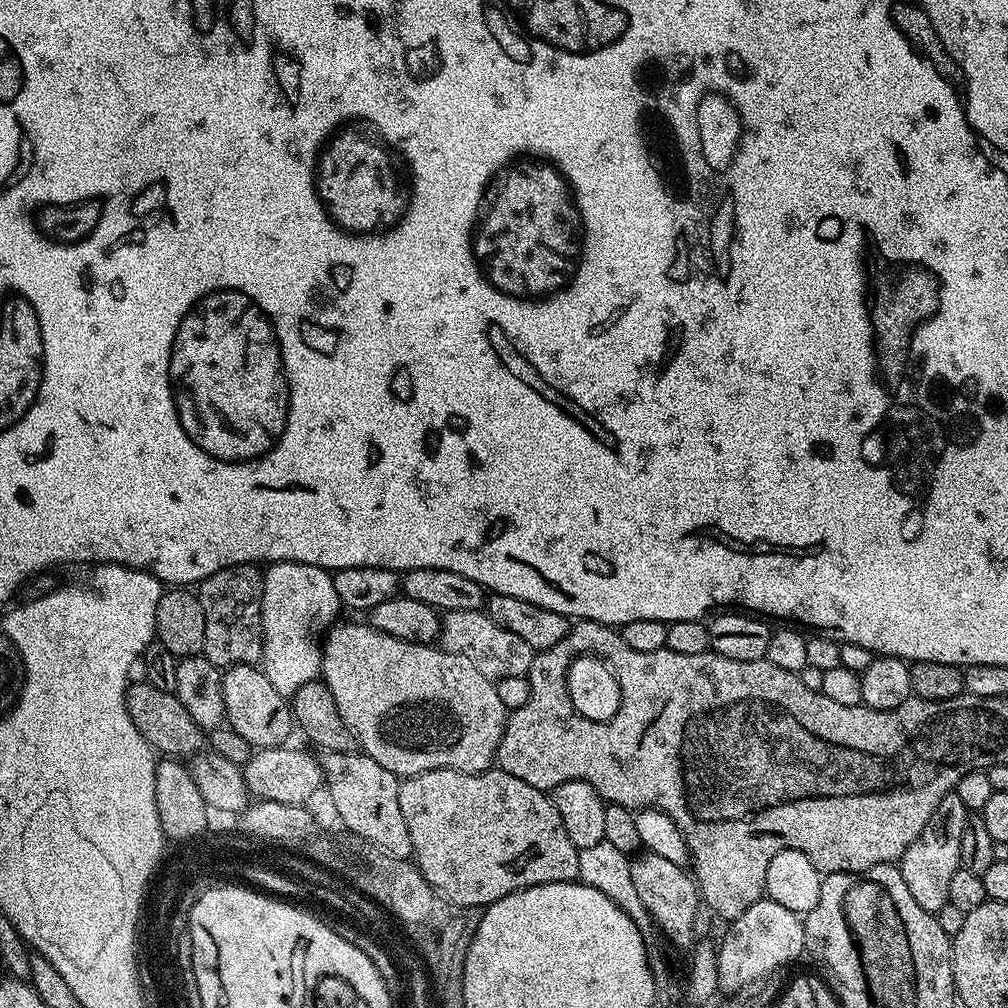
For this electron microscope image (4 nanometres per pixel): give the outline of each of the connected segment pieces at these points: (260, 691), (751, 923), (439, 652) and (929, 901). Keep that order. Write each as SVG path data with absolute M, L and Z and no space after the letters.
M235 664L222 677L221 690L227 708L227 727L232 727L256 750L287 745L288 735L294 732L292 710L289 701L274 688L264 671L251 664Z
M762 898L746 910L738 919L731 921L727 925L728 933L724 936L724 941L718 944L717 968L720 975L719 987L725 993L731 994L746 987L757 978L768 977L772 973L779 973L784 970L787 964L795 962L799 956L805 955L804 951L804 922L794 910L786 910L786 906L778 906L778 902Z
M367 622L361 624L337 623L327 629L325 640L322 640L321 673L322 679L327 684L330 694L334 694L334 706L338 714L342 714L342 722L356 736L356 743L363 755L374 758L378 766L390 770L398 778L417 776L430 770L439 768L453 768L459 772L487 772L493 767L496 760L496 751L500 748L500 739L504 733L506 710L502 706L502 698L498 698L498 690L495 683L470 658L466 658L460 652L446 652L443 647L430 644L415 644L414 642L402 642L402 638L394 638L390 634L382 634L382 630L373 628Z
M955 790L946 794L942 802L938 802L938 810L930 814L930 822L922 826L922 834L906 846L900 855L898 867L906 886L910 889L914 902L922 906L922 910L937 913L940 907L948 903L950 881L960 869L960 851L962 850L962 830L966 830L966 822L970 813L966 806L962 806L962 798L958 798Z

